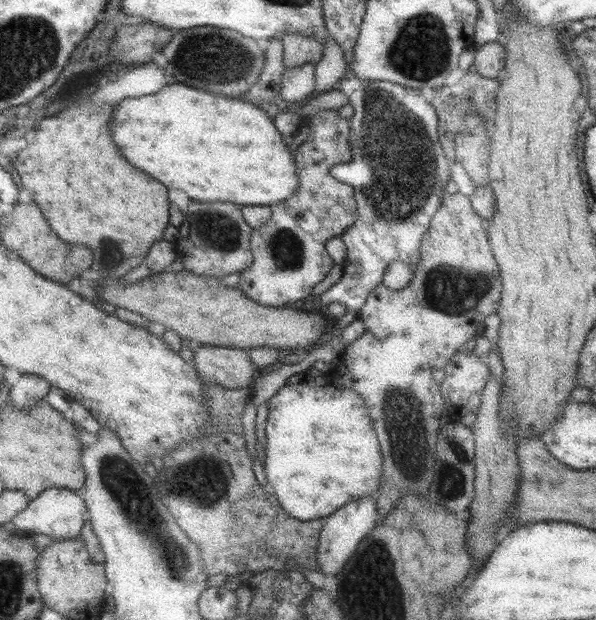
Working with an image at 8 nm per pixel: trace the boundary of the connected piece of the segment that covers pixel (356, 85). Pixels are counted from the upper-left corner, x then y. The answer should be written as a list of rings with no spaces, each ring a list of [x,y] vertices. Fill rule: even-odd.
[[[349,67],[343,78],[339,78],[337,90],[345,94],[353,108],[349,118],[348,142],[351,151],[350,164],[342,164],[331,169],[335,180],[353,188],[357,215],[354,223],[338,237],[346,248],[342,264],[342,275],[319,298],[323,304],[343,304],[347,310],[357,312],[367,295],[382,281],[385,269],[390,262],[406,264],[412,272],[418,261],[418,248],[421,237],[427,232],[431,217],[441,205],[445,184],[451,176],[450,161],[441,152],[437,142],[437,116],[431,104],[425,102],[420,89],[405,88],[391,82],[363,80],[355,78]]]

